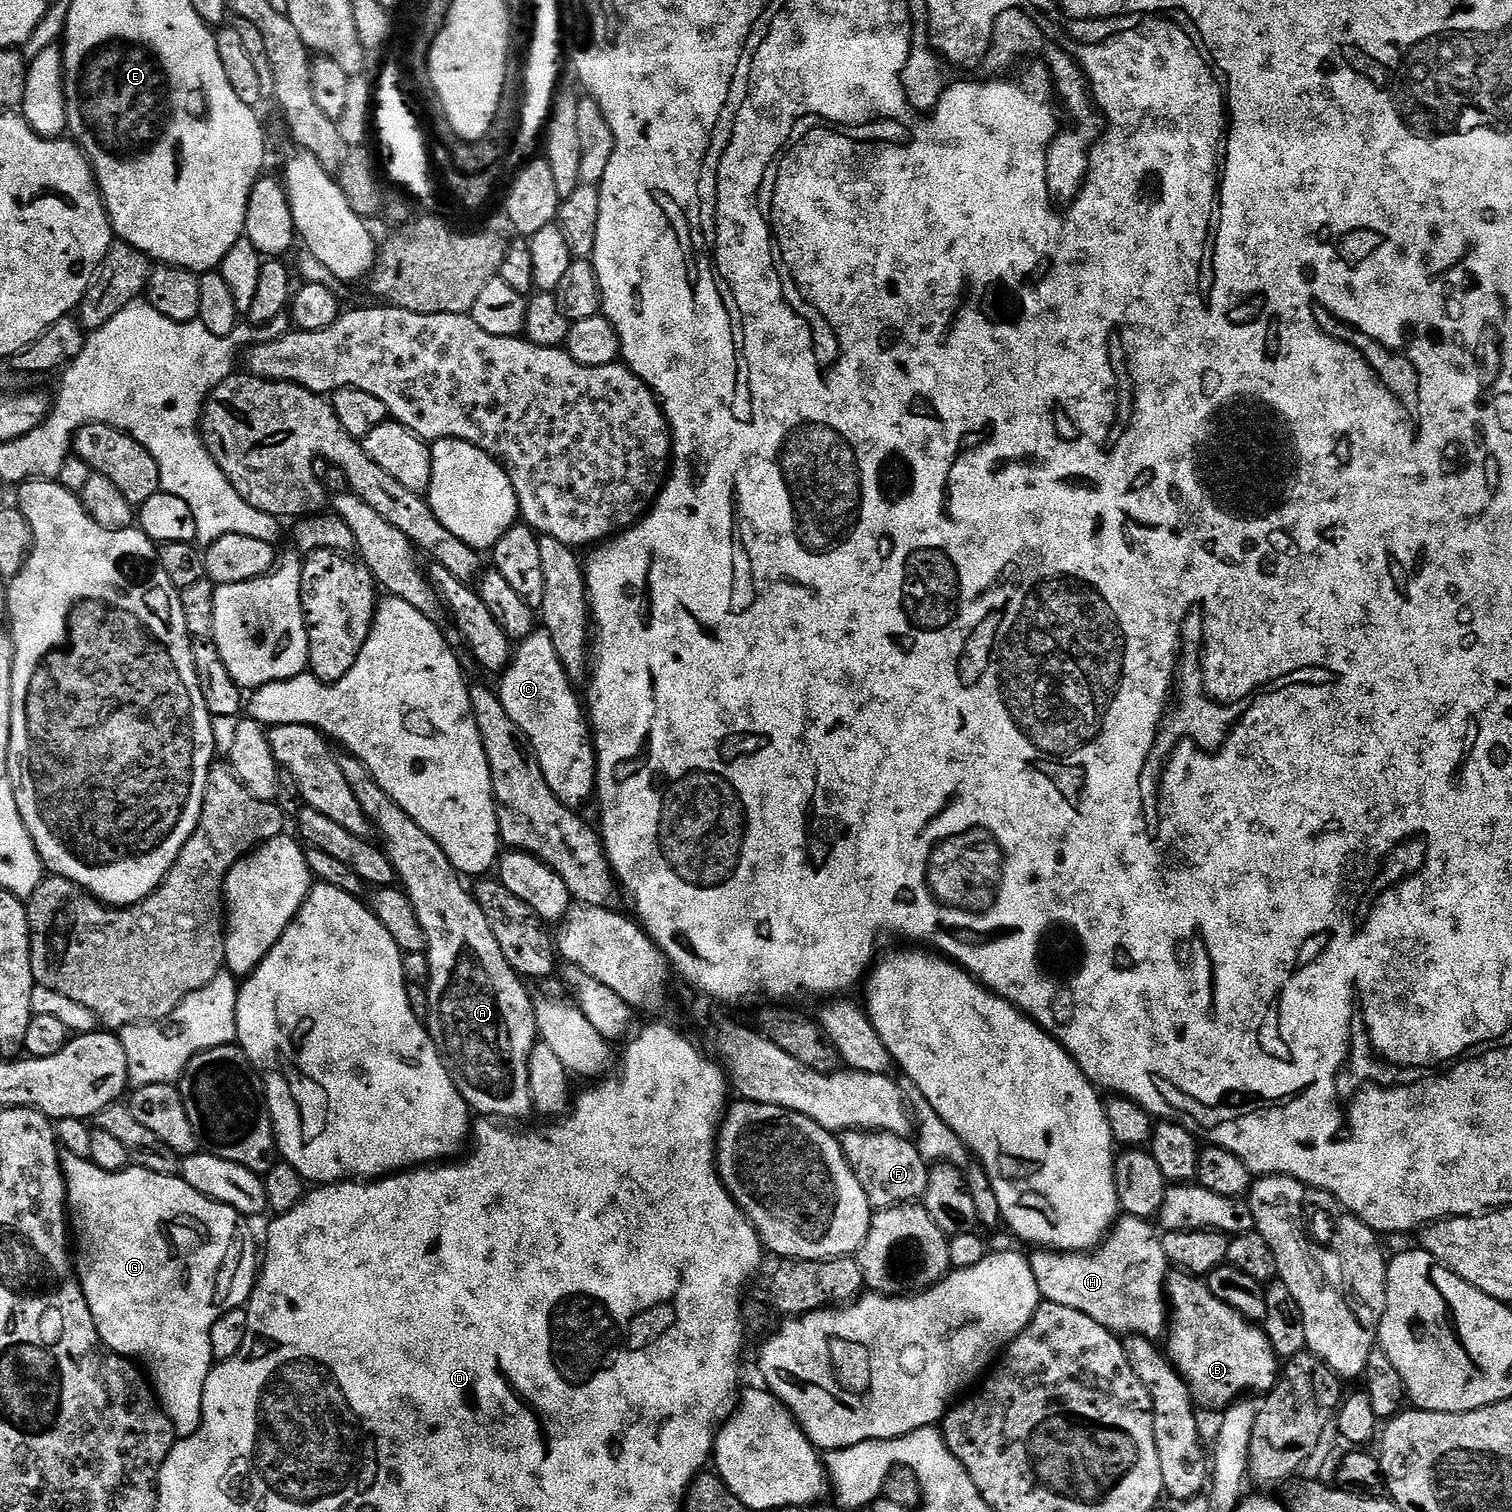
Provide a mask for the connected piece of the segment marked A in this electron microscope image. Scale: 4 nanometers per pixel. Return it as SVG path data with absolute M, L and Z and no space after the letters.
M344 754L339 757L340 769L342 774L346 774L346 782L350 782L350 790L354 790L354 798L358 800L358 806L362 808L362 814L366 814L369 825L380 835L379 843L382 850L388 855L388 860L392 864L392 869L396 872L396 880L403 892L408 895L408 901L414 906L414 914L422 926L424 935L424 947L428 958L428 1008L432 1013L426 1016L426 1027L432 1041L436 1044L436 1049L440 1052L444 1063L448 1065L448 1073L452 1076L452 1081L456 1089L462 1094L462 1098L468 1103L469 1109L473 1113L479 1114L484 1118L495 1118L500 1122L524 1122L528 1115L533 1115L532 1099L530 1098L530 1074L528 1073L528 1063L530 1062L530 1050L538 1042L538 1033L536 1031L536 1010L533 997L528 997L528 988L525 981L512 969L510 962L502 954L502 946L498 938L494 938L494 930L490 930L490 922L486 922L486 914L482 914L482 906L478 906L475 895L471 891L464 889L465 881L461 873L457 872L455 866L446 858L439 844L434 843L427 834L425 834L405 812L378 786L378 782L370 774L368 767L356 756Z

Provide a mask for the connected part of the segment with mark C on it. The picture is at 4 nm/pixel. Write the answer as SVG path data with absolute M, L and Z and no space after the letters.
M537 630L519 641L499 680L502 706L524 735L546 778L546 786L573 810L579 809L583 800L591 801L596 791L596 749L592 746L581 697L579 700L572 689L573 681L568 679L568 671L558 658L558 650L554 650L554 642L550 642L550 634Z

